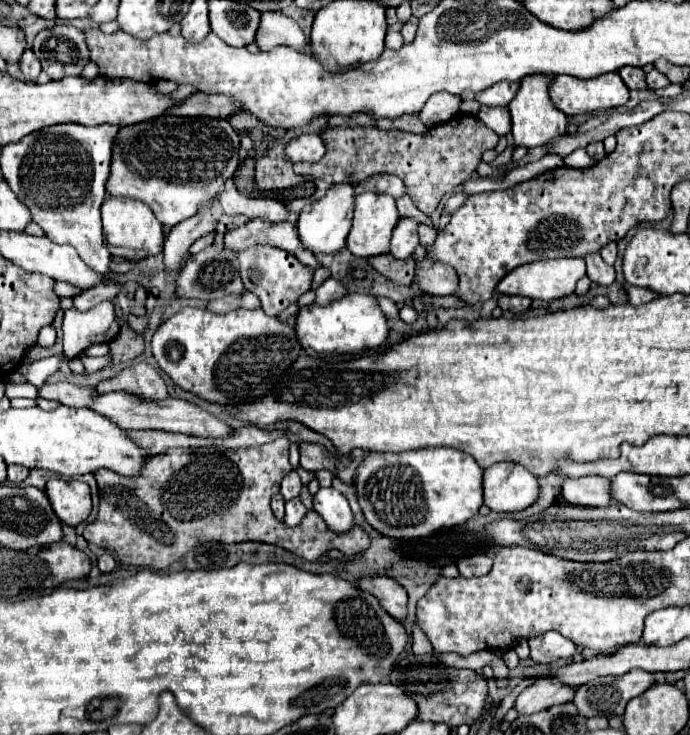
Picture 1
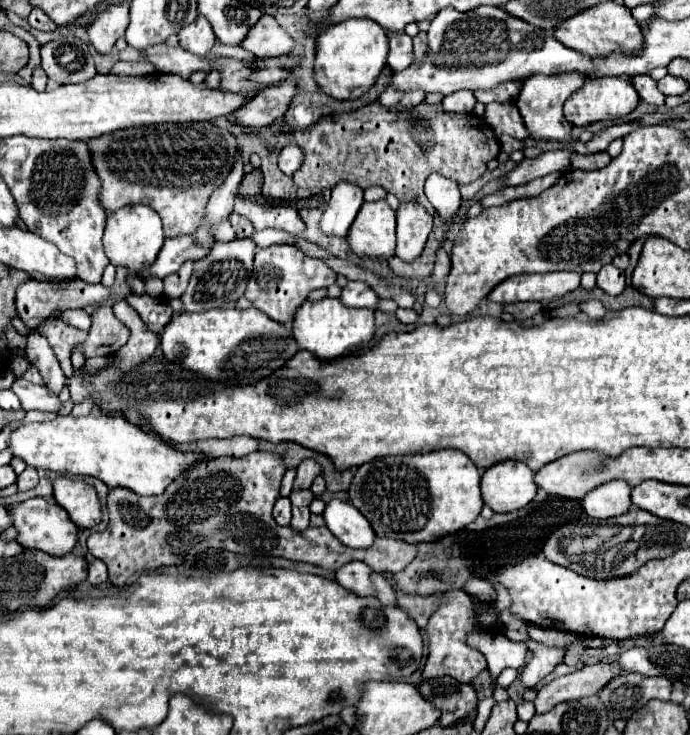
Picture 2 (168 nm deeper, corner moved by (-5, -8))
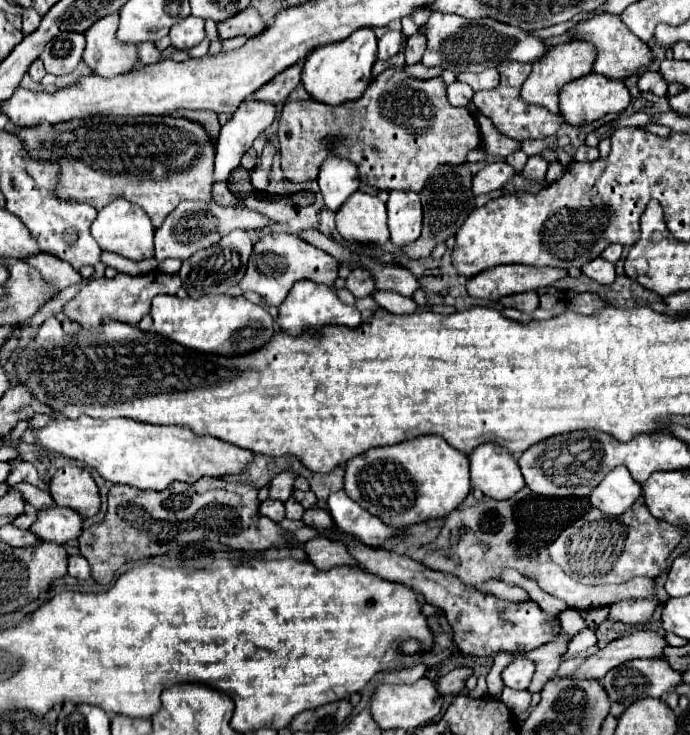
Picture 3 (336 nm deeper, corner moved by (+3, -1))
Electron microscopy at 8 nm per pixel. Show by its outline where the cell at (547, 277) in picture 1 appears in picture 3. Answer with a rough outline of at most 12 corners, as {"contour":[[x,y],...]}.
{"contour":[[487,268],[467,282],[483,300],[551,286],[563,268]]}

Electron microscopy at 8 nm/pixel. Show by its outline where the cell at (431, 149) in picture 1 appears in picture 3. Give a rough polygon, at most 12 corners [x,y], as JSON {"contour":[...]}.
{"contour":[[383,70],[355,102],[287,102],[281,170],[329,156],[419,192],[481,142],[437,76]]}

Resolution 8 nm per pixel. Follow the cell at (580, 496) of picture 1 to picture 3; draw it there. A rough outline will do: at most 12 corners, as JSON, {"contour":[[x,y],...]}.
{"contour":[[625,466],[591,492],[591,506],[619,516],[643,494]]}

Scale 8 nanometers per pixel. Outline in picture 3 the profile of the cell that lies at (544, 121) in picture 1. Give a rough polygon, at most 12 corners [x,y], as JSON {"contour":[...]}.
{"contour":[[571,40],[533,62],[521,98],[559,114],[559,90],[593,70],[595,46]]}

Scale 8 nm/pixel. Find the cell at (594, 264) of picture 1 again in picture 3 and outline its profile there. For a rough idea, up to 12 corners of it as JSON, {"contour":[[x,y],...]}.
{"contour":[[601,256],[581,268],[585,276],[599,284],[615,280],[615,266]]}

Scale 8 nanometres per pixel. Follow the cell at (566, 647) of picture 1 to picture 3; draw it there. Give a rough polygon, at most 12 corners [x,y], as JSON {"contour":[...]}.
{"contour":[[519,656],[503,670],[505,686],[527,690],[535,664]]}

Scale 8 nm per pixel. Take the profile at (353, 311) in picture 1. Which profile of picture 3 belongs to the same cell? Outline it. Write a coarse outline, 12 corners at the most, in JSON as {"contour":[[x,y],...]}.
{"contour":[[297,282],[277,324],[297,336],[307,328],[357,328],[361,314],[333,288]]}

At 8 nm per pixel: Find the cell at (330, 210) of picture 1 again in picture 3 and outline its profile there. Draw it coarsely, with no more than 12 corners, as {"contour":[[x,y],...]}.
{"contour":[[327,158],[319,188],[333,212],[359,188],[355,162]]}

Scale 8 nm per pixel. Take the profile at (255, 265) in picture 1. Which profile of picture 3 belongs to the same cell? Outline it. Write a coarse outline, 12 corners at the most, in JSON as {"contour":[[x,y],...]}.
{"contour":[[275,230],[253,246],[241,290],[279,306],[295,282],[333,286],[339,262]]}

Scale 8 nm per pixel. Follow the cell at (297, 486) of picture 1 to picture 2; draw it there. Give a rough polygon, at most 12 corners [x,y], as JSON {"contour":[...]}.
{"contour":[[293,489],[289,499],[293,507],[305,507],[313,501],[311,491]]}

